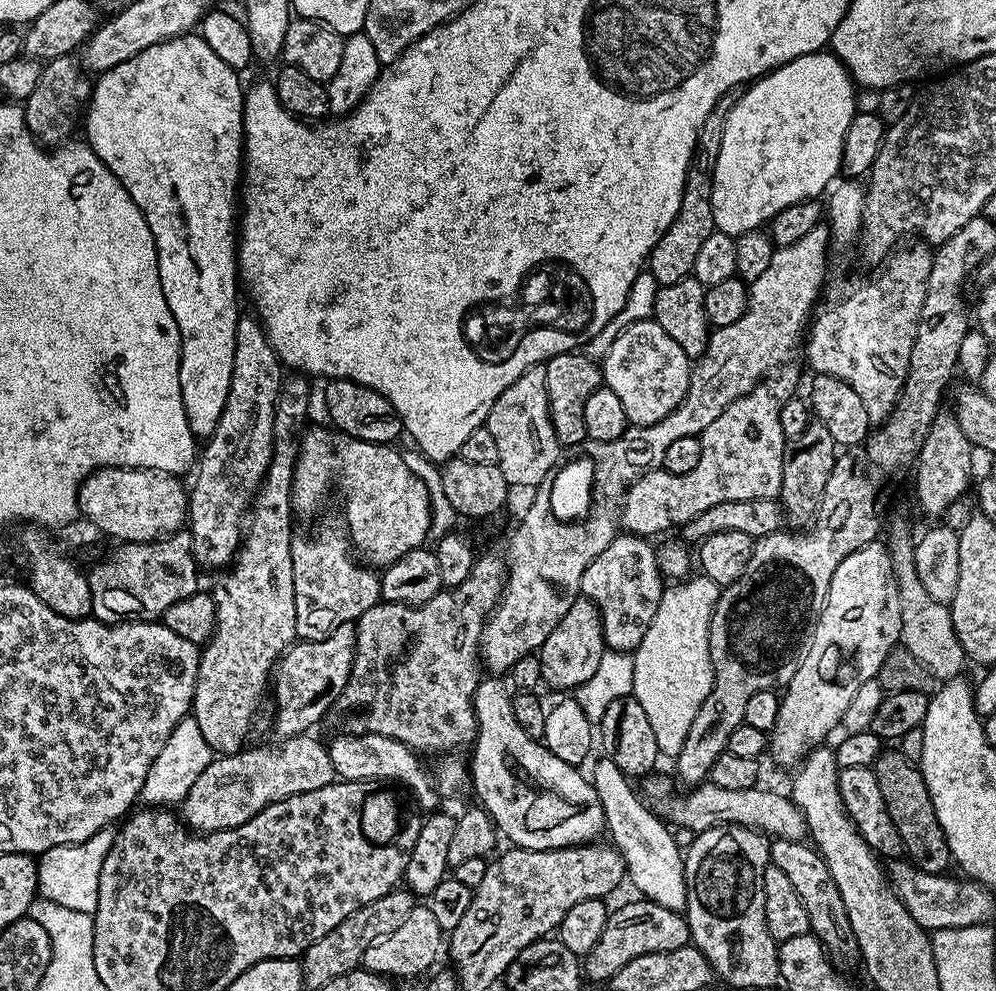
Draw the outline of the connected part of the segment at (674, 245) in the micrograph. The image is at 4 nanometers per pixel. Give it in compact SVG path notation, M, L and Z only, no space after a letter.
M732 88L722 98L718 98L714 110L706 114L706 122L702 122L698 130L696 145L686 170L684 193L678 206L678 214L674 222L670 222L668 229L660 235L646 261L646 271L654 274L657 285L663 286L689 279L693 275L692 267L698 258L698 250L702 250L702 242L706 242L706 238L710 238L716 231L712 205L712 171L718 162L718 154L722 154L722 134L726 130L728 115L730 110L734 110L741 95L740 88Z

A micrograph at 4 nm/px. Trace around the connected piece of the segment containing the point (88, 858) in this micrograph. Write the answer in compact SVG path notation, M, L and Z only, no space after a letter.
M111 831L95 832L81 844L63 844L39 853L36 866L38 892L45 900L58 902L68 910L95 913L98 906L98 878L102 874L102 862L110 850L114 836Z

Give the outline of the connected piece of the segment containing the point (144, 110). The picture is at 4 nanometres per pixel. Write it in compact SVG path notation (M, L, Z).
M181 34L172 40L163 40L146 50L142 50L134 58L126 58L126 62L118 62L110 70L99 73L95 81L91 97L86 105L86 119L82 128L88 131L86 143L92 153L101 160L126 186L130 198L142 210L146 222L150 226L150 234L154 234L156 257L158 258L158 274L162 282L162 294L166 298L166 306L170 306L170 314L174 314L174 322L178 322L180 331L180 385L182 386L182 406L186 410L186 418L193 436L207 438L214 434L214 426L218 418L222 418L222 410L226 406L226 394L230 394L230 374L234 374L234 334L236 333L236 284L238 288L238 236L234 229L238 224L238 189L242 184L242 153L244 151L244 93L240 88L241 73L235 68L226 66L210 46L198 34Z

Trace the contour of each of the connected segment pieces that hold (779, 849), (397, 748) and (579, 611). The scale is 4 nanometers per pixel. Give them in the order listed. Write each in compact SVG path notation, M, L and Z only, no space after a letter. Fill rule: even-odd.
M773 839L770 844L770 863L778 866L786 878L790 878L794 890L798 890L798 898L802 898L802 906L806 906L806 914L810 918L810 931L820 939L828 959L837 969L857 967L860 960L858 938L854 938L854 930L850 930L850 918L846 918L846 906L842 906L842 894L838 894L838 886L834 886L834 878L830 874L828 864L811 843L804 840Z
M340 734L337 737L333 744L329 743L327 745L327 750L330 754L332 769L336 771L337 777L341 781L375 780L380 782L383 781L382 778L394 778L401 780L414 792L417 802L424 808L423 811L430 812L439 807L439 791L434 785L433 779L431 782L427 772L420 766L415 751L408 745L388 736Z
M578 599L574 606L570 606L570 610L566 610L562 622L558 622L554 630L550 630L550 638L546 638L544 645L538 649L541 681L552 688L575 690L594 678L594 670L598 670L598 662L604 657L605 651L600 611L594 606L594 602Z

